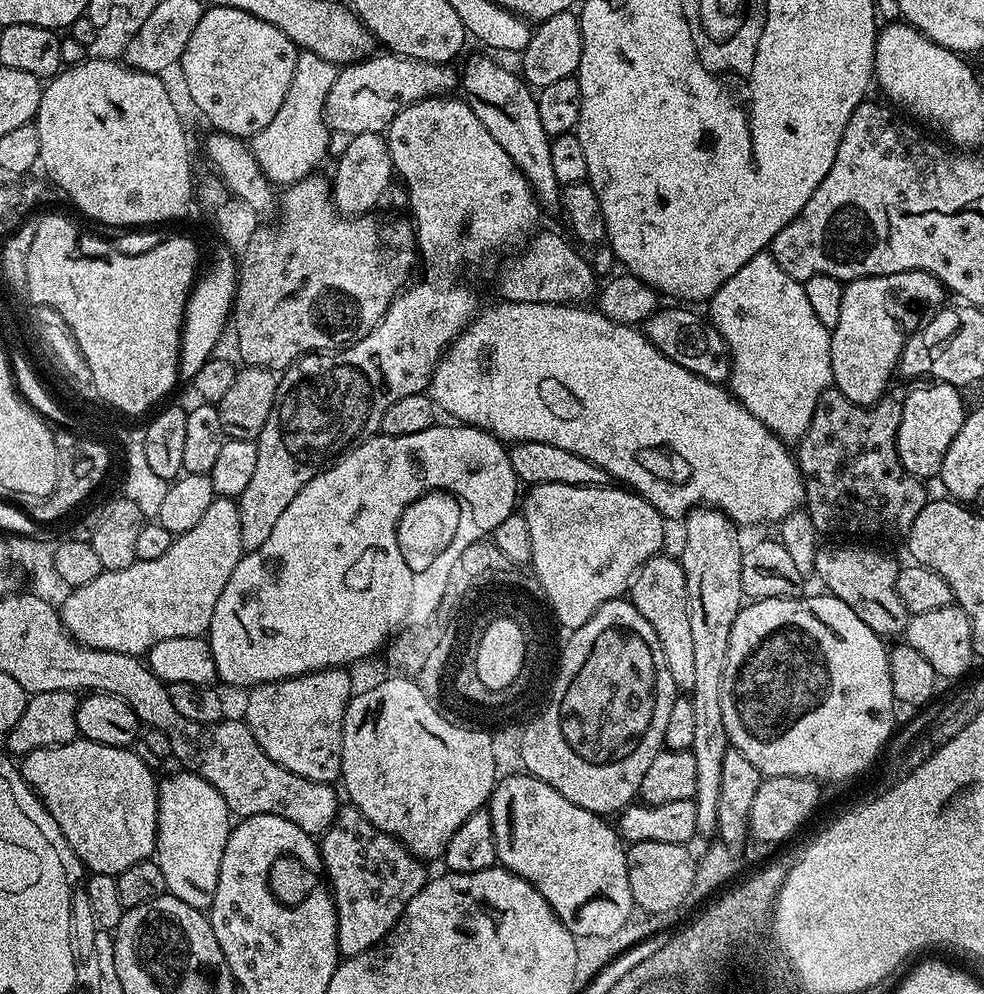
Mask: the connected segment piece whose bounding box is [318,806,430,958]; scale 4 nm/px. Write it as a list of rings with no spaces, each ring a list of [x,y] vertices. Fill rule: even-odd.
[[[341,807],[334,822],[319,837],[320,857],[324,863],[324,875],[332,893],[336,907],[336,925],[338,926],[338,946],[341,957],[357,956],[388,937],[388,933],[404,917],[406,906],[418,890],[428,883],[430,872],[427,872],[425,861],[411,852],[405,844],[395,840],[390,834],[378,830],[357,808]]]

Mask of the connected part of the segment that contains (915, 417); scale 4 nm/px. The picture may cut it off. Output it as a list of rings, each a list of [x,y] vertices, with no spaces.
[[[924,382],[908,397],[902,400],[902,422],[898,426],[896,449],[898,458],[911,476],[928,482],[930,478],[939,477],[942,458],[946,458],[946,450],[950,450],[950,442],[958,438],[958,430],[962,430],[966,407],[960,397],[961,389],[955,384]]]

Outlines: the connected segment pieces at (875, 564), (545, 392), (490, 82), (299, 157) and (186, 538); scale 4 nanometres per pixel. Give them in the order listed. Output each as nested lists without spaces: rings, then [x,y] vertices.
[[[844,542],[841,548],[821,547],[816,553],[815,575],[820,576],[820,580],[825,584],[827,591],[831,595],[842,598],[870,630],[874,630],[881,638],[888,636],[899,637],[905,626],[908,624],[910,613],[898,598],[898,574],[901,565],[895,564],[884,552],[879,552],[879,547],[855,548],[855,543]]]
[[[496,302],[493,308],[488,308],[479,313],[473,319],[472,323],[456,337],[448,346],[447,352],[441,356],[438,363],[436,363],[436,369],[432,372],[432,378],[430,381],[430,395],[435,402],[437,409],[441,413],[444,412],[448,416],[453,416],[453,421],[459,422],[461,425],[470,428],[481,428],[484,432],[491,432],[497,440],[501,442],[515,442],[518,440],[525,440],[526,442],[550,442],[550,446],[558,446],[561,450],[570,450],[570,454],[578,454],[582,458],[586,458],[590,462],[594,462],[594,466],[598,466],[602,470],[606,470],[609,477],[613,481],[619,482],[621,485],[627,486],[629,489],[635,490],[643,500],[648,500],[653,504],[657,510],[660,511],[660,515],[665,518],[671,518],[671,516],[677,516],[677,518],[683,518],[697,506],[707,506],[710,508],[716,508],[719,512],[724,512],[730,517],[738,526],[745,526],[744,524],[760,524],[763,520],[773,520],[773,522],[779,522],[785,520],[786,517],[791,516],[793,512],[797,511],[805,503],[804,498],[804,477],[800,474],[799,463],[790,451],[789,445],[785,441],[781,440],[779,436],[776,436],[765,426],[762,422],[758,422],[758,418],[754,418],[754,414],[750,414],[750,410],[746,410],[741,406],[740,401],[732,395],[731,391],[727,387],[710,382],[706,378],[702,378],[698,374],[694,374],[690,370],[686,370],[682,366],[678,366],[678,362],[670,362],[670,358],[666,358],[666,354],[659,352],[652,343],[646,339],[643,331],[639,327],[631,324],[619,324],[618,322],[610,322],[610,318],[603,316],[599,310],[588,309],[588,306],[573,306],[570,304],[535,304],[534,302],[514,302],[513,304],[507,302]]]
[[[488,56],[470,57],[464,64],[464,72],[462,68],[463,99],[467,100],[470,110],[478,114],[478,122],[486,126],[486,131],[494,137],[494,142],[498,142],[498,146],[502,146],[502,150],[510,154],[514,166],[522,170],[541,209],[559,209],[562,186],[558,178],[554,178],[554,165],[550,159],[551,139],[546,130],[542,130],[542,118],[538,118],[533,89],[513,72]]]
[[[301,51],[297,55],[294,78],[290,82],[290,90],[286,90],[286,98],[282,98],[278,114],[274,114],[270,126],[263,128],[250,140],[258,166],[273,185],[280,186],[297,179],[301,174],[315,173],[319,169],[316,167],[324,159],[329,159],[330,129],[324,121],[324,107],[326,94],[330,94],[330,86],[334,86],[337,71],[337,65],[326,62],[326,58],[318,58],[318,54]]]
[[[217,498],[212,501],[210,510],[206,510],[206,514],[202,517],[202,522],[198,522],[198,526],[194,526],[194,530],[186,530],[182,535],[175,537],[170,546],[170,550],[166,550],[166,554],[162,554],[162,558],[154,558],[150,562],[145,560],[135,560],[130,566],[126,566],[122,570],[114,570],[113,572],[103,571],[98,578],[94,578],[94,582],[90,582],[86,586],[69,591],[68,597],[64,600],[64,605],[59,605],[58,611],[60,620],[68,629],[69,634],[79,642],[85,644],[88,648],[97,648],[98,650],[110,650],[118,654],[130,654],[131,656],[143,657],[158,642],[166,642],[166,638],[182,638],[183,636],[204,636],[210,626],[210,618],[214,614],[214,606],[218,602],[218,594],[222,594],[222,590],[226,586],[226,582],[230,582],[230,574],[234,574],[234,566],[238,566],[240,557],[245,553],[242,546],[242,530],[240,526],[240,506],[235,499]]]

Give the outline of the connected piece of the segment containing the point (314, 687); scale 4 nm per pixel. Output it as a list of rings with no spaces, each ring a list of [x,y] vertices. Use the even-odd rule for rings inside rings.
[[[338,667],[323,668],[317,672],[308,672],[305,676],[295,676],[289,680],[279,680],[273,684],[258,684],[247,693],[248,701],[244,704],[242,719],[248,725],[248,729],[254,734],[258,746],[262,746],[264,753],[274,762],[278,762],[278,766],[286,766],[286,770],[290,770],[302,778],[310,778],[314,782],[335,785],[340,780],[340,771],[342,770],[342,730],[344,729],[344,715],[348,709],[348,701],[354,695],[354,687],[352,688],[352,686],[354,686],[353,677],[345,669]]]

